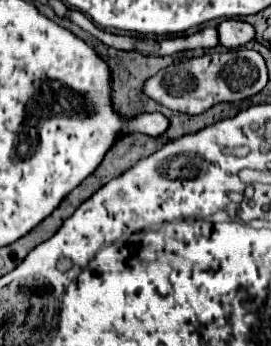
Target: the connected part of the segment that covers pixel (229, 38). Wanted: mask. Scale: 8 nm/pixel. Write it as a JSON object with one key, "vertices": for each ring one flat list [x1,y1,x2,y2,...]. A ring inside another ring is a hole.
{"vertices":[[227,19,217,27,217,33,219,33,219,45,227,49,237,49,253,39,255,29,249,23]]}

